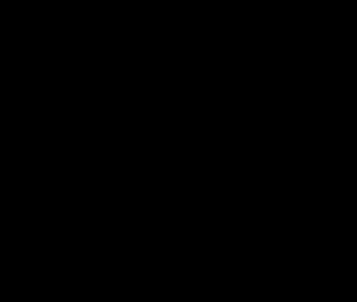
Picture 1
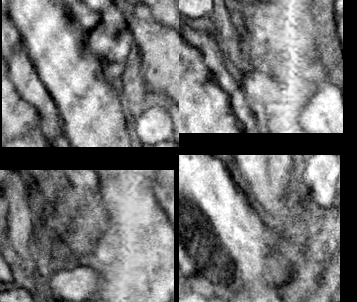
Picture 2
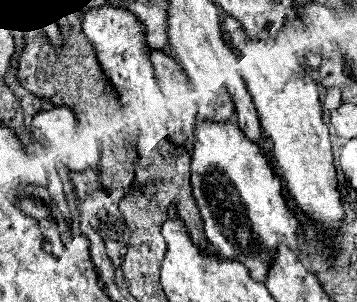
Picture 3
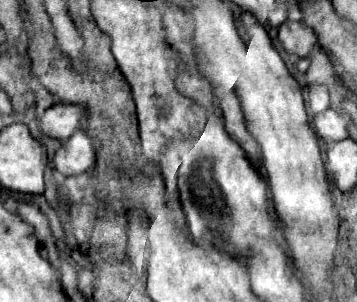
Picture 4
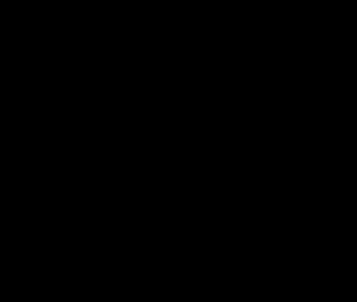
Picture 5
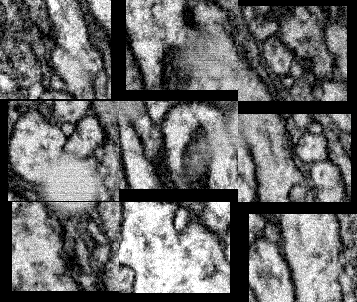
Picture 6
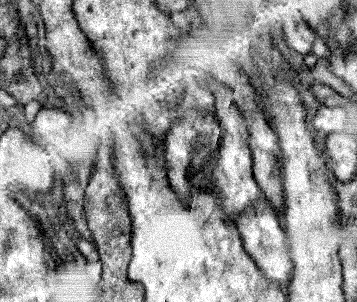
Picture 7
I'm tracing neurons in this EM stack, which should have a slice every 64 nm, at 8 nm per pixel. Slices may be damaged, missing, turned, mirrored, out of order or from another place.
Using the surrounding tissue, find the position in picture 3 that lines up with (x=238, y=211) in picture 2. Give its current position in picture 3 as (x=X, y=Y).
(x=275, y=198)

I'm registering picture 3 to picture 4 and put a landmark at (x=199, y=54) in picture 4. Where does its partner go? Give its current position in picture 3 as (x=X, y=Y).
(x=186, y=59)

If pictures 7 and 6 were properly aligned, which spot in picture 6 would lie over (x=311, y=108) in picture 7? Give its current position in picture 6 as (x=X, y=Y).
(x=292, y=136)

